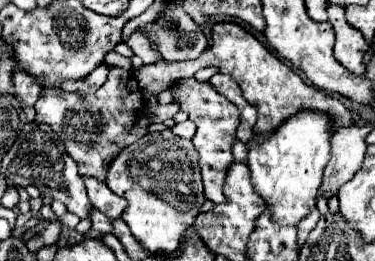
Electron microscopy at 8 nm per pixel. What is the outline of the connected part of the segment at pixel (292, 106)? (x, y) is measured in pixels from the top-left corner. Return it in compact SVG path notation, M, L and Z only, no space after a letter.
M215 22L211 26L211 44L205 48L205 52L201 56L207 56L209 64L213 58L215 60L213 66L221 74L229 74L239 84L243 98L251 106L259 108L257 110L259 118L255 124L257 134L275 130L285 118L289 118L291 114L305 110L305 108L327 112L337 122L335 124L337 128L351 124L351 112L343 106L343 102L331 98L329 94L325 94L323 90L319 90L315 86L307 86L299 74L295 74L289 66L285 66L253 34L249 34L243 26L239 26L235 22Z

